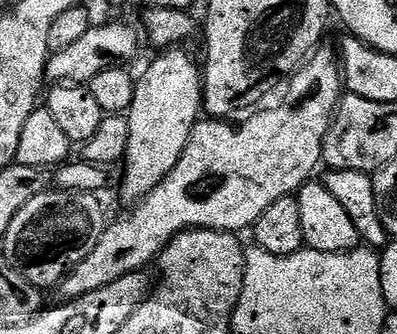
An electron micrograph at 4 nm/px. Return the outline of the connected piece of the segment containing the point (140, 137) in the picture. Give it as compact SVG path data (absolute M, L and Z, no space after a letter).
M173 47L159 54L160 58L145 71L139 74L134 91L134 99L127 111L130 123L130 143L126 147L126 155L122 162L124 182L120 185L120 193L131 203L139 203L150 195L166 179L166 175L182 159L188 146L192 129L202 117L202 69L187 53L187 48Z

